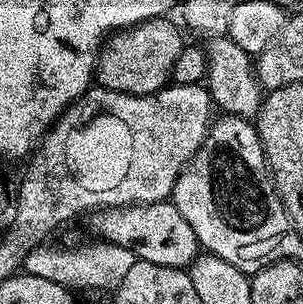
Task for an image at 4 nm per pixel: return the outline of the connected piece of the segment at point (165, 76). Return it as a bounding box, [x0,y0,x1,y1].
[97,18,184,96]

